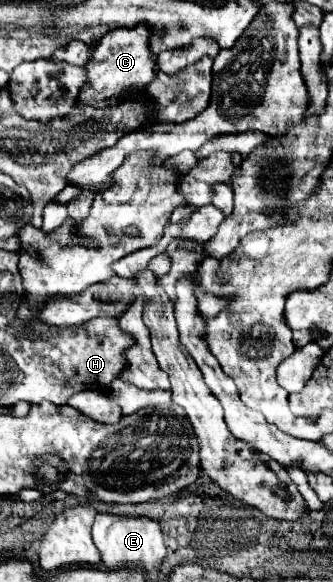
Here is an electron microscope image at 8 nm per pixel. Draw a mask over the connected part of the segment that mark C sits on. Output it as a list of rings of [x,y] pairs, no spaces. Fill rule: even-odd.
[[[138,23],[132,29],[116,29],[106,33],[100,41],[92,45],[90,51],[90,63],[88,63],[88,81],[84,83],[82,91],[78,93],[76,103],[72,105],[76,111],[84,107],[94,107],[94,109],[104,109],[112,107],[122,99],[124,91],[130,89],[140,89],[146,87],[154,79],[154,57],[148,49],[148,37],[152,35],[152,29],[146,27],[146,23]]]

